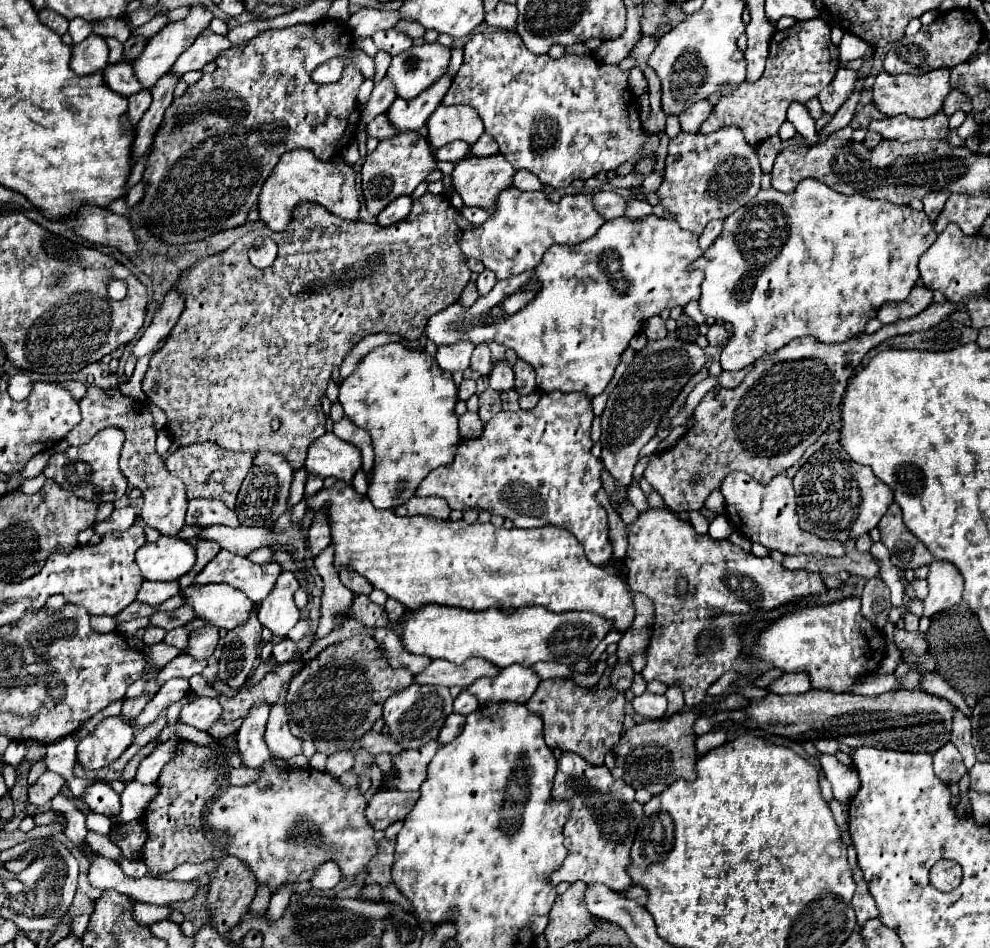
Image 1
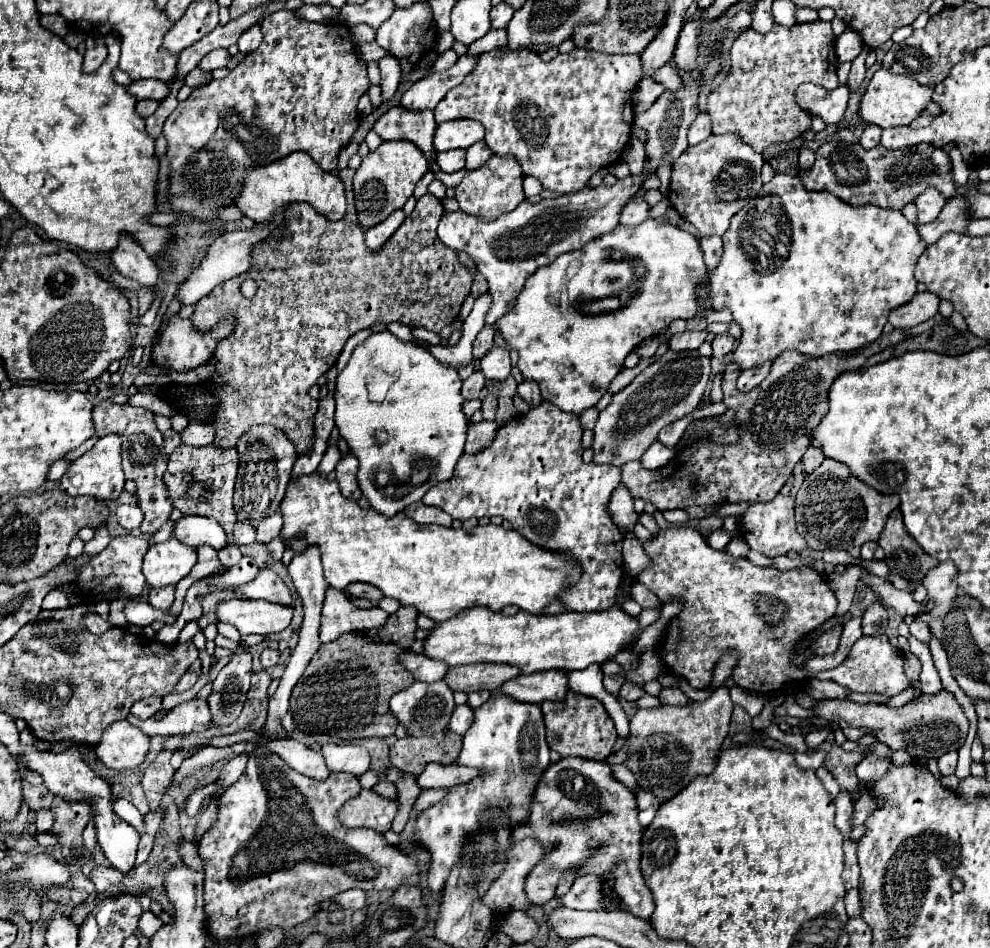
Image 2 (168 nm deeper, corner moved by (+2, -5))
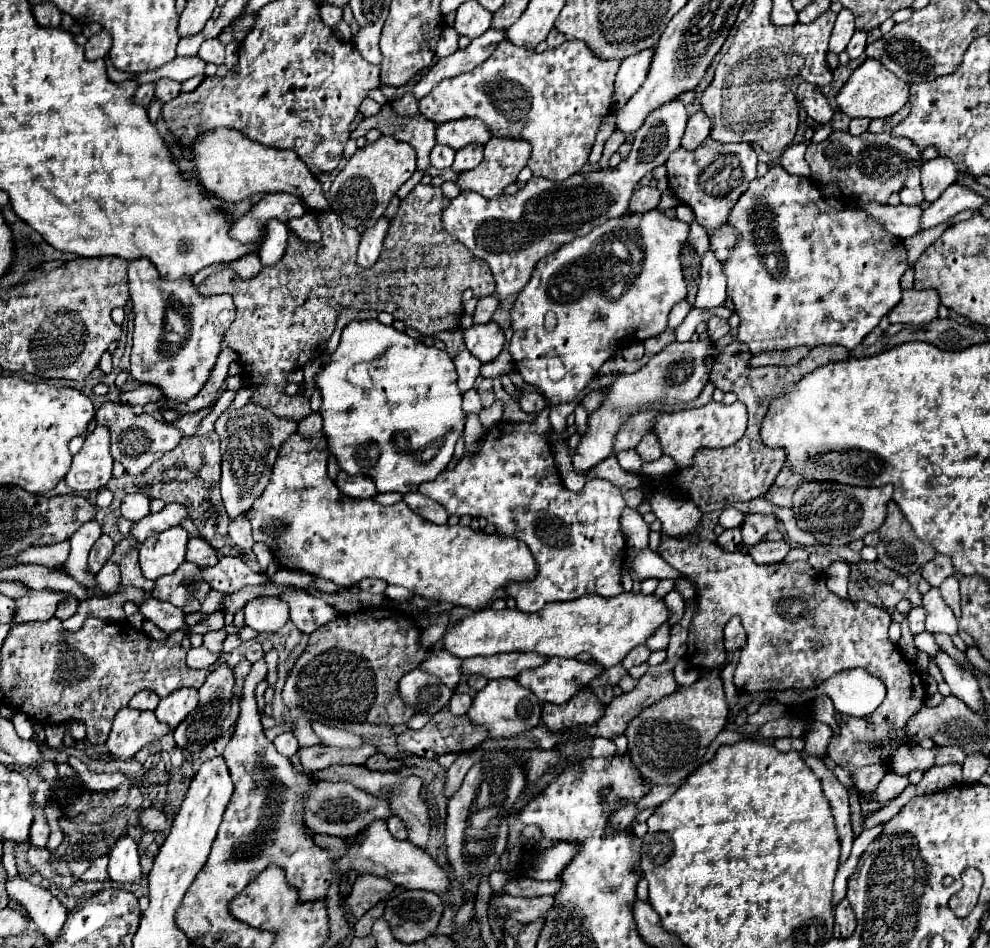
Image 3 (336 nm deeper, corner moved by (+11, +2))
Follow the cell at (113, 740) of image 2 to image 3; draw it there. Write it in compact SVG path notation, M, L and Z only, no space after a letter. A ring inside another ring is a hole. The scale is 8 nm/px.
M123 708L117 712L113 730L107 738L107 750L119 760L129 760L145 744L163 738L171 728L155 718L155 712L139 712L133 708Z

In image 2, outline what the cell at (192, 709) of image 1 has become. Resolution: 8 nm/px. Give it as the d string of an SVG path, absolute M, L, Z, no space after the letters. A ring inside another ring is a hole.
M192 699L188 703L176 705L172 711L168 711L168 715L162 721L156 721L153 718L147 720L139 720L129 713L126 720L140 728L149 736L161 735L162 737L170 737L170 735L188 735L188 733L196 733L200 727L208 725L212 719L210 715L210 707L204 699Z

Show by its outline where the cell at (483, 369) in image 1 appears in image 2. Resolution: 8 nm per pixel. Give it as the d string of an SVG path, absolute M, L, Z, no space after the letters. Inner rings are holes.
M486 325L480 333L478 333L478 337L476 337L476 341L474 341L474 359L476 361L480 361L490 349L492 349L492 339L494 339L494 325Z

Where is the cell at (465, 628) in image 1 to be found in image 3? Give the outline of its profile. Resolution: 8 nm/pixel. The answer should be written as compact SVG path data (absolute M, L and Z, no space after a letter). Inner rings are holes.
M621 592L613 598L601 598L597 594L585 594L577 600L569 600L569 604L547 604L541 612L535 614L523 614L517 608L505 608L505 610L479 610L467 618L463 618L455 628L447 630L445 650L451 652L457 658L475 658L475 656L493 656L499 652L537 652L541 656L563 656L563 658L575 658L581 652L591 654L591 658L605 668L611 668L615 664L621 664L621 660L635 648L645 644L645 640L663 624L669 620L669 608L665 606L663 598L657 598L655 594L635 594L635 592Z

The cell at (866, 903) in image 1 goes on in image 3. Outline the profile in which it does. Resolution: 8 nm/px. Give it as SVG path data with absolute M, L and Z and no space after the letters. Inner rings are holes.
M801 754L803 760L807 762L807 766L821 778L823 784L823 792L833 808L835 814L835 824L837 824L837 832L839 832L839 840L841 840L841 864L849 858L855 834L851 830L851 822L849 822L849 792L845 790L845 786L835 778L835 774L825 766L823 758L819 756L809 756L809 754Z

